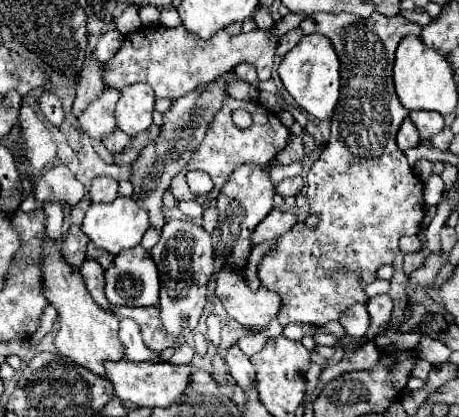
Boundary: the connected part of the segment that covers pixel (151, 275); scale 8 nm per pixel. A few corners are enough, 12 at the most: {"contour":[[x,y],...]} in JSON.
{"contour":[[141,245],[105,271],[111,305],[159,303],[159,271]]}

